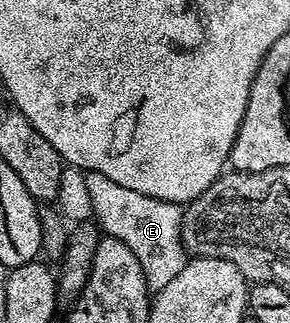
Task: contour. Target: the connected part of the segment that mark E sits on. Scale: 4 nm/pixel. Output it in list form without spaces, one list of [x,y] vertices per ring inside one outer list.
[[[89,170],[83,175],[82,190],[88,193],[88,202],[92,205],[91,217],[101,231],[109,238],[122,240],[122,244],[126,244],[126,248],[138,256],[138,264],[142,264],[149,291],[166,288],[166,284],[170,284],[170,280],[182,272],[186,251],[180,242],[180,225],[184,219],[181,203],[142,196],[142,192],[134,192],[134,188],[114,184],[110,176],[102,176],[102,172],[97,170]]]

